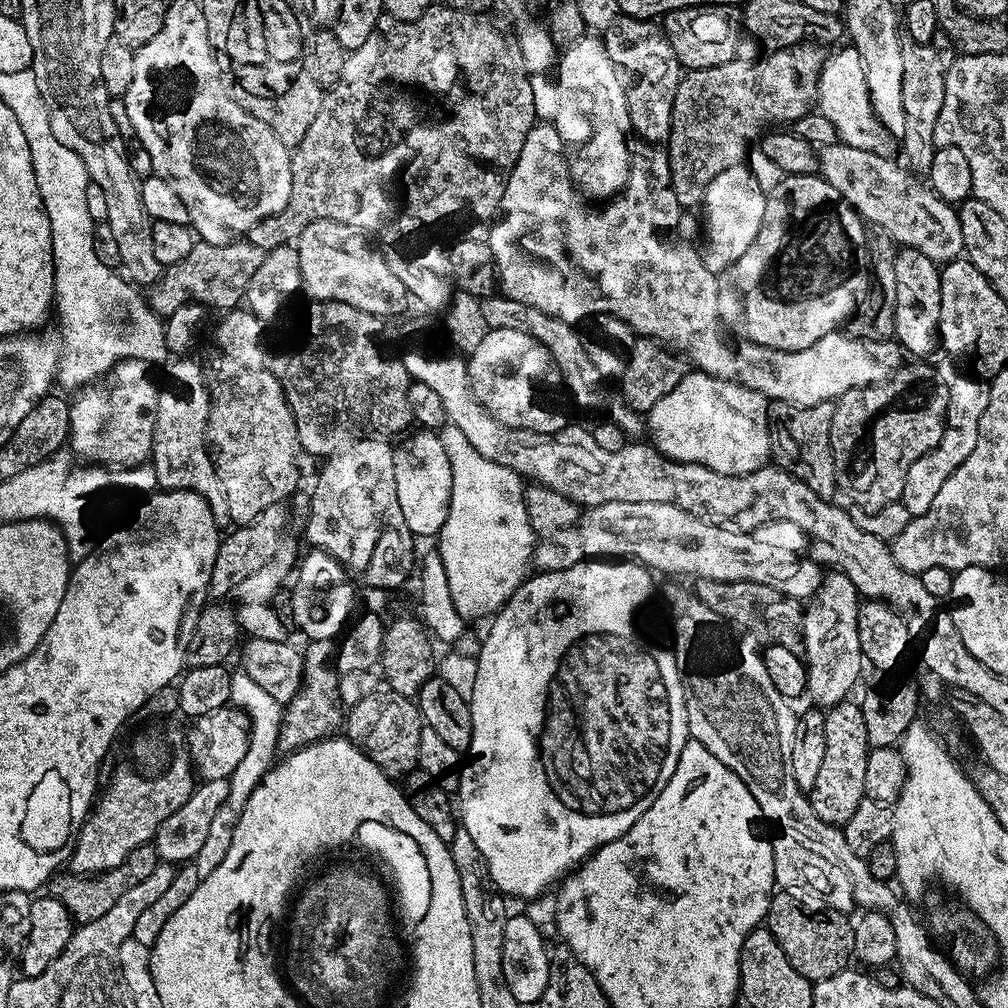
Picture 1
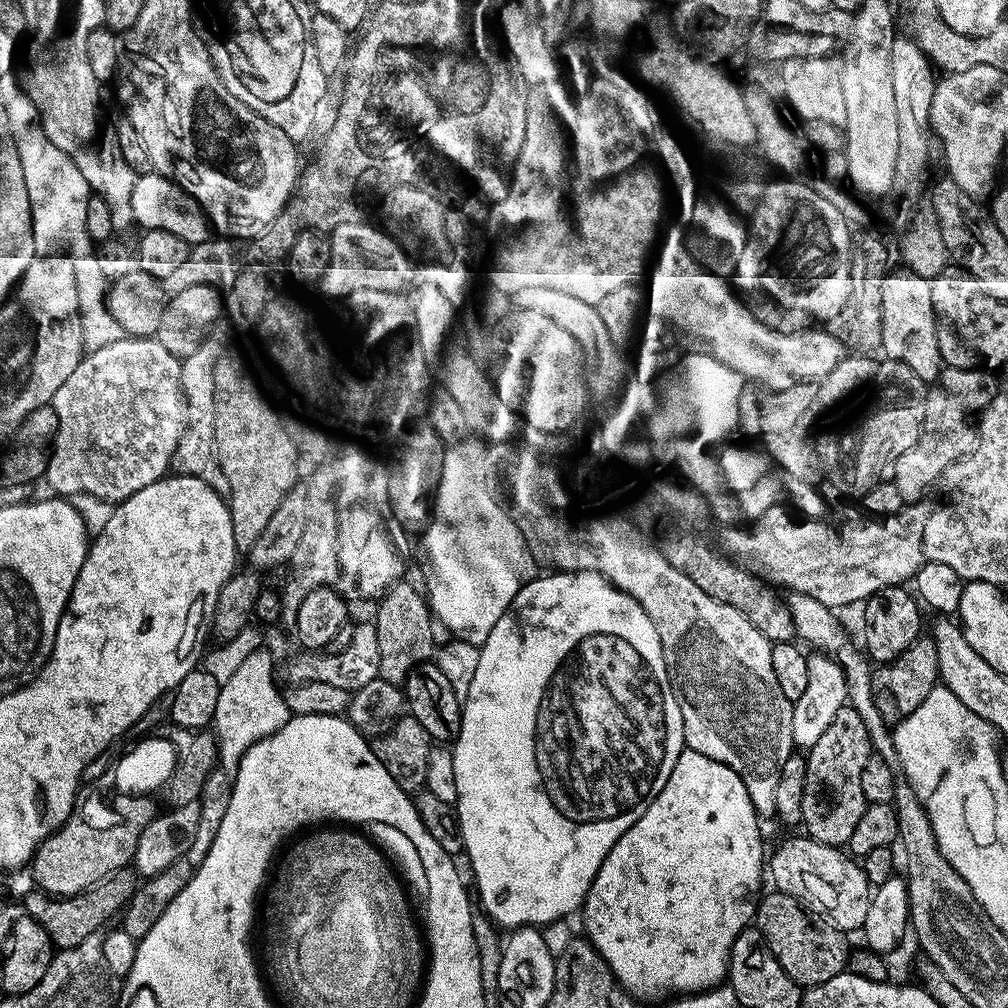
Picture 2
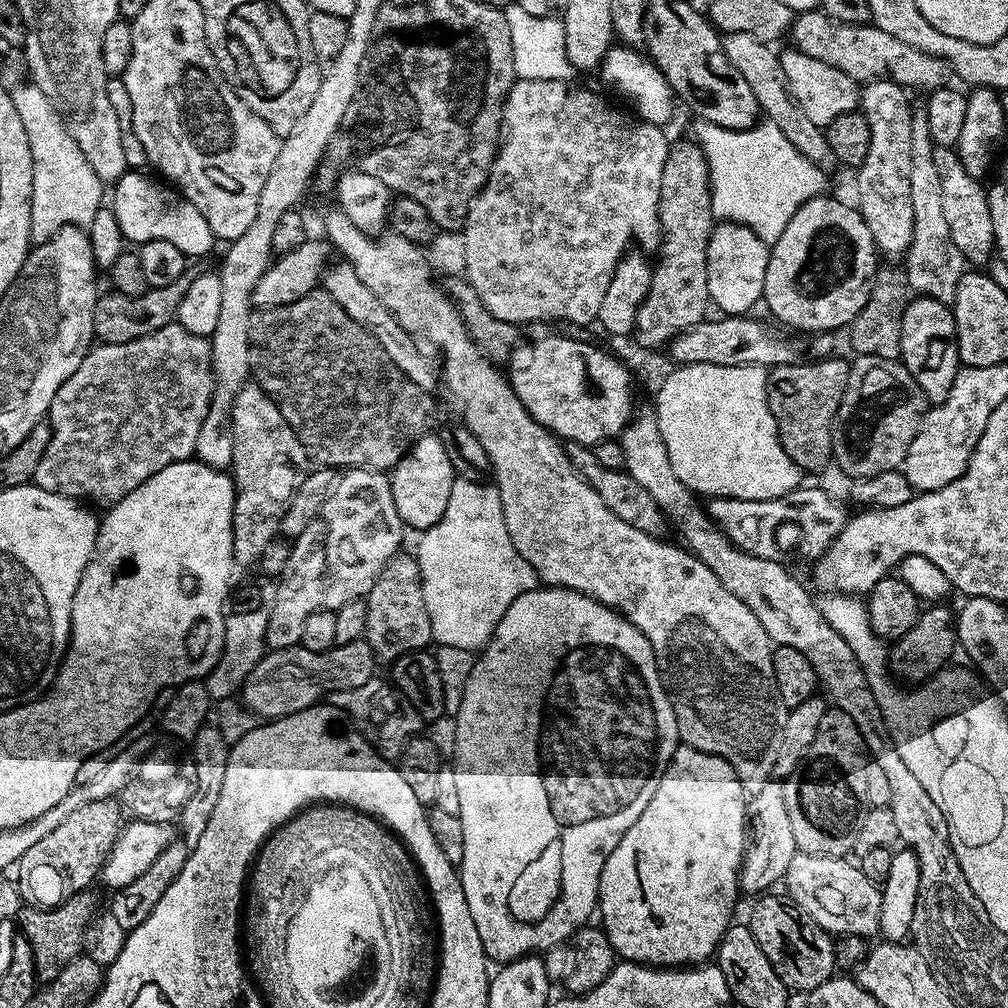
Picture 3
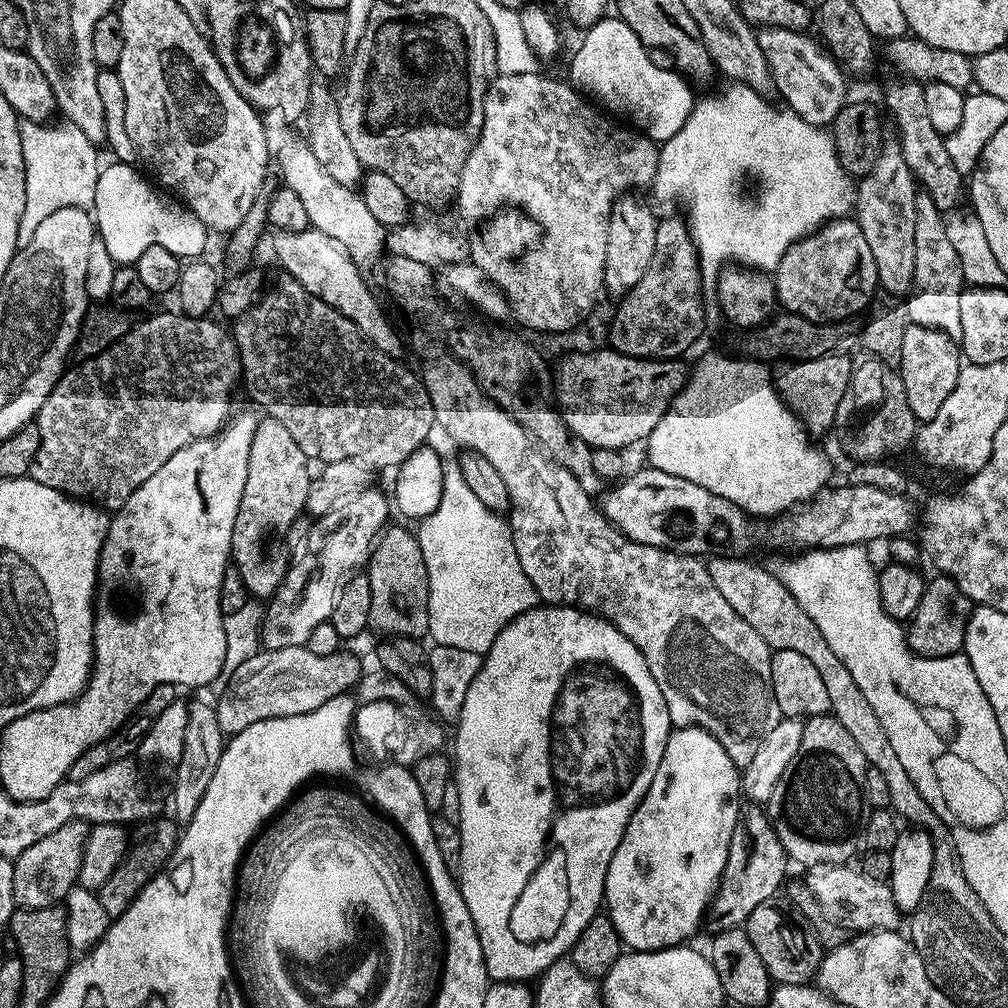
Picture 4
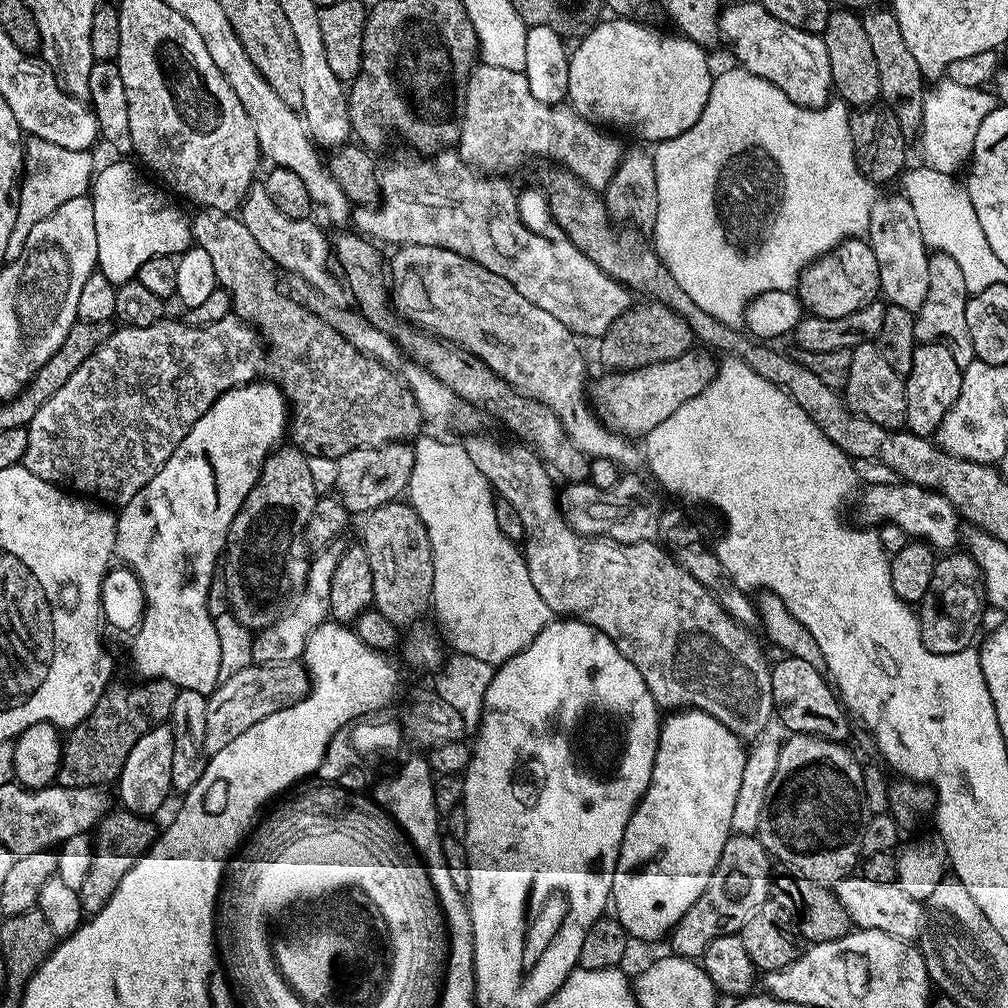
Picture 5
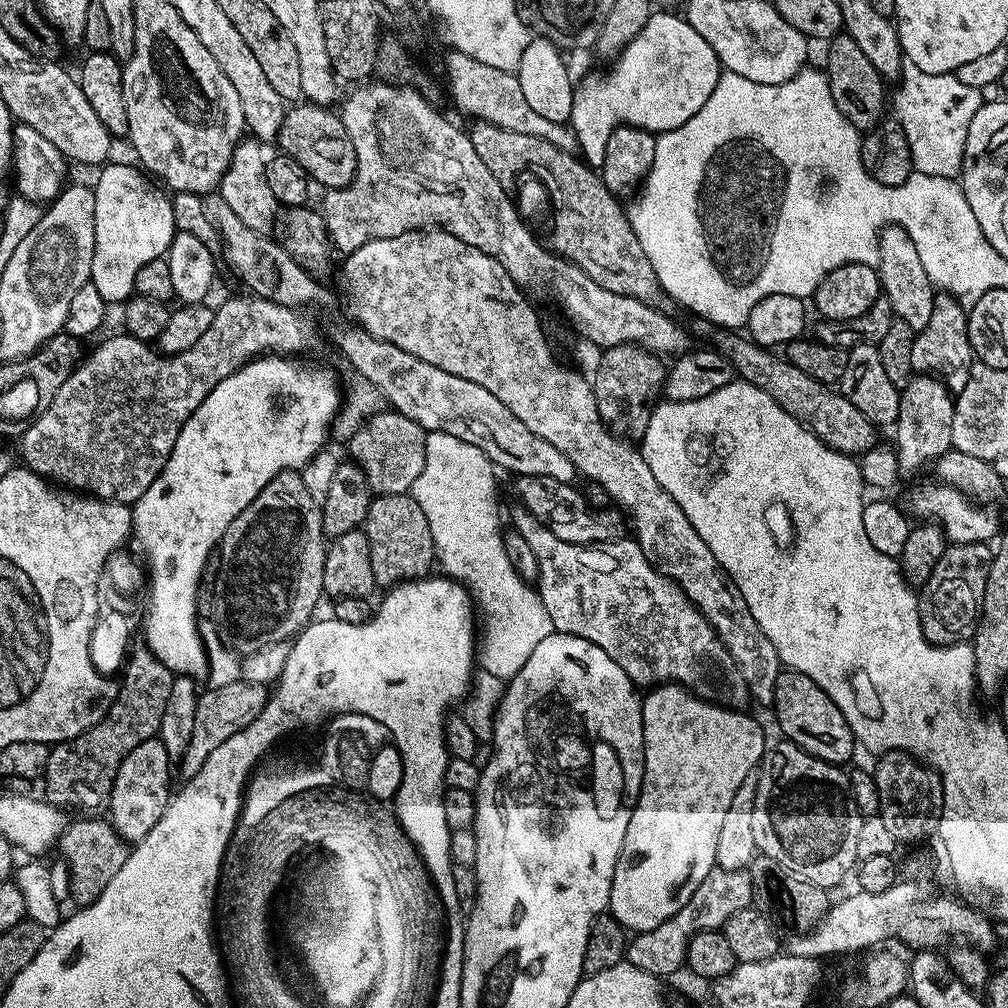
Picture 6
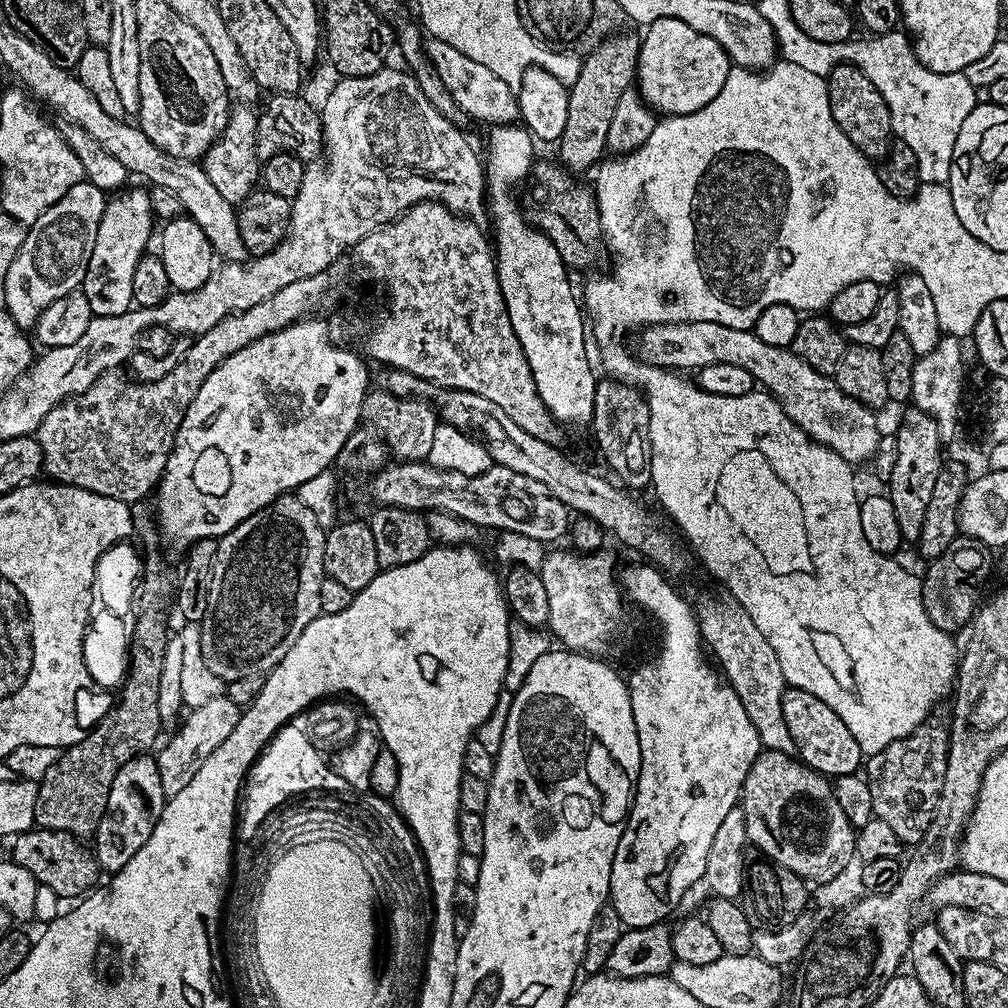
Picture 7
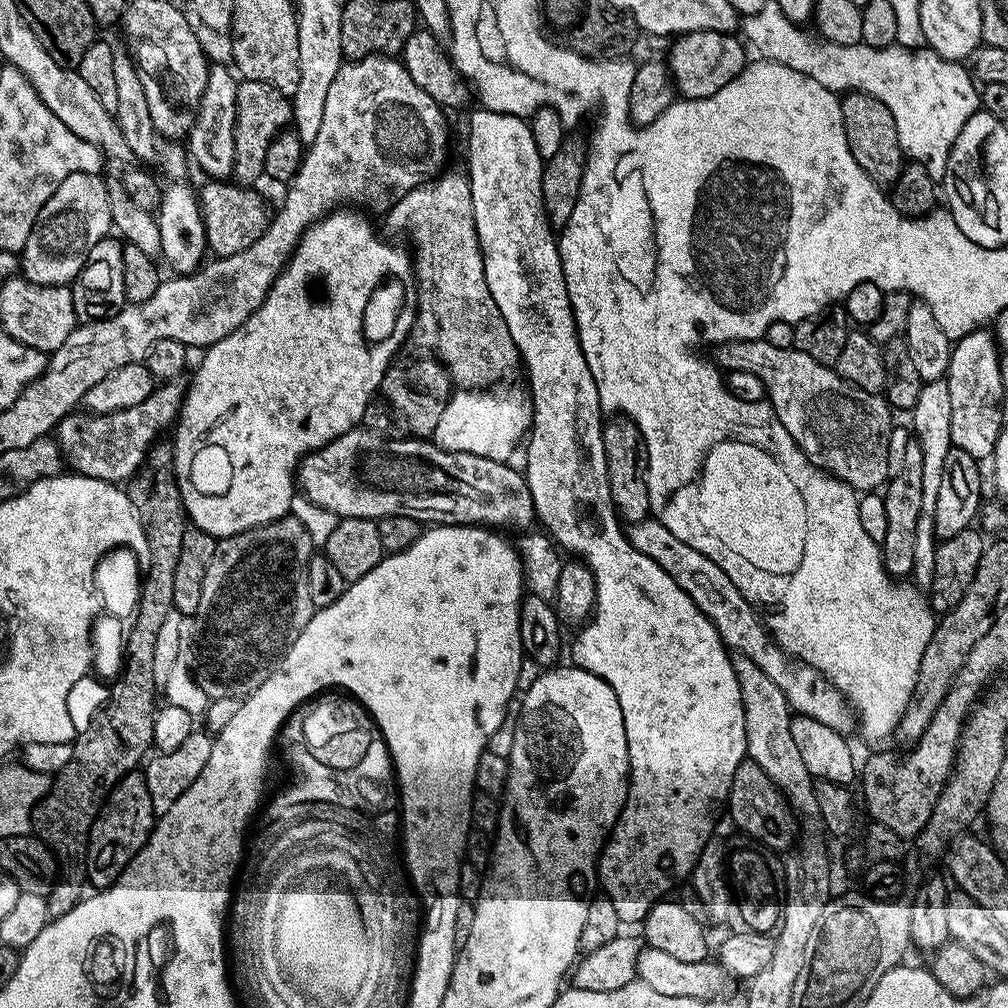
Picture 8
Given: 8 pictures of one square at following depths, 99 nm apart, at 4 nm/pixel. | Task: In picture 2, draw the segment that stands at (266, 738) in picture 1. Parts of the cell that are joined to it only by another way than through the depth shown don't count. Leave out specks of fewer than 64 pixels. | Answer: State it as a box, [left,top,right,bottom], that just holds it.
[211,644,292,776]

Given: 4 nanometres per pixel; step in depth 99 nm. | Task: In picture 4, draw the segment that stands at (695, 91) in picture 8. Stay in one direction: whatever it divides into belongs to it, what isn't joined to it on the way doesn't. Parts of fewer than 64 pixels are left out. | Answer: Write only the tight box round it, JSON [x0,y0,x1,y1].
[571,20,697,142]

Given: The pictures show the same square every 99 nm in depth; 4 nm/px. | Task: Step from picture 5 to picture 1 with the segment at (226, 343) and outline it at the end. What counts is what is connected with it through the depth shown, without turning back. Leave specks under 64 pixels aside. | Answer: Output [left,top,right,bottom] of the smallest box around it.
[70,360,160,470]

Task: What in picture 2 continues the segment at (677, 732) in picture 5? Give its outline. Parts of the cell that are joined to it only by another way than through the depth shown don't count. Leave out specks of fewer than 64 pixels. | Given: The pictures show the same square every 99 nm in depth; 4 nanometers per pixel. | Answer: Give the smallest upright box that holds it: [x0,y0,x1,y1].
[582,750,766,1000]

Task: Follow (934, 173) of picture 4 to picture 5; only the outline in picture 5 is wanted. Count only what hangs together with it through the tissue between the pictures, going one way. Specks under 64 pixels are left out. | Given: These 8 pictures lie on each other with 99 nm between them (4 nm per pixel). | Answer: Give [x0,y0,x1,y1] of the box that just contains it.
[862,7,926,138]

